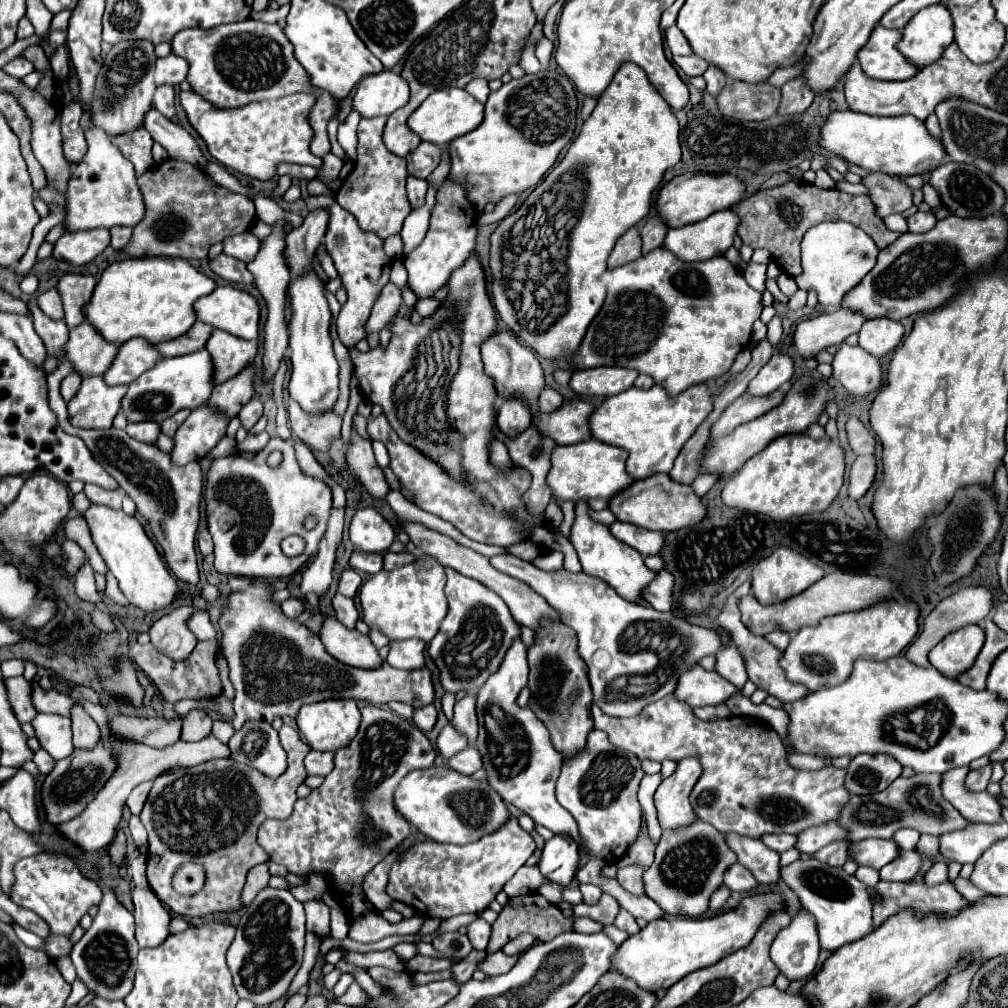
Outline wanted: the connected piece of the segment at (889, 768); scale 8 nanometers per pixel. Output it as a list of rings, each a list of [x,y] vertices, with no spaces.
[[[858,754],[846,774],[850,794],[876,794],[888,788],[902,774],[902,766],[886,754]]]

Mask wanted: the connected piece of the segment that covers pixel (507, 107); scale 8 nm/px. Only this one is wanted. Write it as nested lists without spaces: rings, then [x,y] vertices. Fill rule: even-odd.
[[[546,68],[538,74],[526,74],[520,80],[510,80],[500,90],[490,94],[480,128],[468,132],[468,136],[460,136],[460,140],[452,140],[452,144],[448,146],[448,178],[468,192],[468,200],[472,200],[478,212],[482,212],[488,202],[496,204],[508,194],[520,194],[526,188],[534,188],[542,180],[542,176],[554,166],[562,148],[572,140],[576,128],[576,108],[578,102],[572,82],[556,70]]]

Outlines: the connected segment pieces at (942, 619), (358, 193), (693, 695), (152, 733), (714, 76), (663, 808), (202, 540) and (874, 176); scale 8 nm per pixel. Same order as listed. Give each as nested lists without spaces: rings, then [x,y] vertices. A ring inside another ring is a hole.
[[[978,586],[978,588],[962,588],[958,590],[956,594],[944,598],[942,602],[938,602],[938,606],[932,610],[932,614],[924,620],[924,632],[912,642],[912,646],[908,648],[906,652],[906,658],[912,660],[914,664],[918,666],[930,666],[928,662],[928,652],[940,642],[944,640],[944,636],[948,636],[950,632],[958,630],[958,628],[964,628],[968,624],[980,624],[992,610],[992,592],[984,586]]]
[[[370,118],[360,120],[358,126],[358,156],[352,172],[342,180],[342,186],[336,190],[336,202],[354,214],[358,220],[358,226],[364,232],[376,232],[382,240],[386,240],[392,234],[400,234],[404,218],[412,212],[412,206],[408,204],[406,196],[406,158],[400,158],[392,154],[384,142],[382,142],[382,130],[384,130],[386,118]]]
[[[700,664],[688,668],[688,672],[680,674],[674,696],[688,706],[716,706],[724,704],[738,688],[724,680],[718,672],[708,672]]]
[[[116,716],[110,720],[112,732],[116,736],[124,736],[124,740],[136,740],[140,744],[148,744],[150,748],[166,748],[180,738],[180,720],[164,720],[164,718],[128,718]]]
[[[708,66],[708,70],[706,70],[702,76],[704,76],[706,84],[708,84],[706,90],[708,90],[712,96],[718,96],[718,94],[720,94],[720,88],[724,88],[724,84],[726,84],[724,72],[720,72],[720,68],[716,68],[716,66]]]
[[[690,756],[680,760],[676,772],[670,778],[662,780],[654,794],[654,806],[662,830],[676,830],[696,822],[696,812],[690,806],[688,796],[700,774],[700,762],[696,760],[696,756]]]
[[[206,526],[202,528],[202,532],[200,532],[200,536],[198,536],[198,548],[200,548],[200,554],[202,554],[202,556],[212,554],[212,538],[210,538]]]
[[[868,172],[862,178],[862,184],[866,186],[880,218],[886,218],[892,212],[902,214],[912,206],[912,188],[908,188],[902,178],[894,178],[884,172]]]

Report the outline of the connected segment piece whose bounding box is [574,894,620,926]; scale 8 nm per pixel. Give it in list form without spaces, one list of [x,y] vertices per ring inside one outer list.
[[[604,894],[600,898],[600,902],[594,904],[594,906],[576,904],[574,906],[574,916],[586,916],[586,918],[592,918],[592,920],[600,922],[602,926],[610,926],[610,924],[614,924],[614,918],[616,918],[618,910],[620,910],[620,904],[612,896]]]

